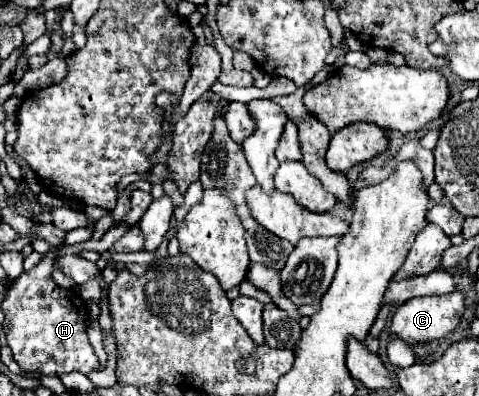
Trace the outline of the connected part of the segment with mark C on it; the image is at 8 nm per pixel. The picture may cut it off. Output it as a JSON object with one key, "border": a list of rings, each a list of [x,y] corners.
{"border":[[[457,289],[449,295],[443,297],[413,297],[409,301],[405,301],[393,315],[389,333],[403,339],[409,345],[417,345],[417,343],[431,343],[437,339],[447,337],[457,325],[459,319],[463,315],[463,293]]]}

